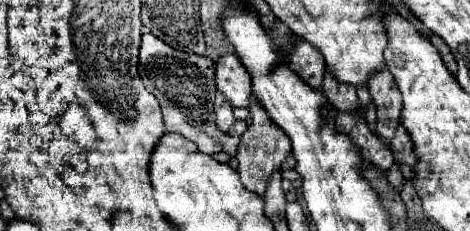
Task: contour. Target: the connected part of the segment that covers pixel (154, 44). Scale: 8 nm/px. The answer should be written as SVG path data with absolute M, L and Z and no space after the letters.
M144 33L138 55L138 75L144 81L144 87L160 101L166 131L180 133L186 139L194 141L202 153L214 155L226 151L230 155L236 155L240 137L220 133L212 125L212 97L216 95L212 59L176 51L152 33Z

